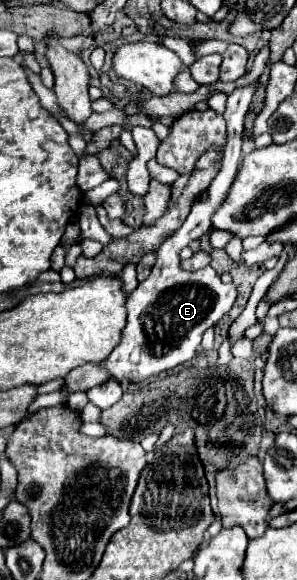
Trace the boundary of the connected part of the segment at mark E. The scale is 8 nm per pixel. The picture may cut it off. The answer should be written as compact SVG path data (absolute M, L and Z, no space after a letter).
M254 81L246 87L236 87L226 101L226 111L224 111L224 119L228 125L228 143L224 149L224 163L220 167L220 171L216 173L216 179L212 179L210 187L208 187L208 197L204 203L194 203L190 209L190 215L186 217L184 225L176 231L174 237L166 239L158 251L156 251L156 265L152 267L152 273L146 281L142 281L136 291L132 291L128 295L126 301L126 309L128 309L128 323L122 331L122 339L118 343L118 347L108 355L108 359L104 361L104 367L108 369L108 373L118 379L118 381L142 381L150 375L158 375L162 371L168 371L180 363L190 361L202 341L202 333L210 327L216 325L234 305L238 291L236 285L230 283L222 283L218 273L210 267L208 271L208 287L202 287L202 273L190 273L190 271L182 271L180 267L180 257L178 253L196 237L202 237L208 229L210 229L210 219L212 215L222 207L232 179L236 177L238 171L238 163L242 157L242 143L244 143L244 115L252 103L252 91L256 91L256 87L260 87L260 81Z

